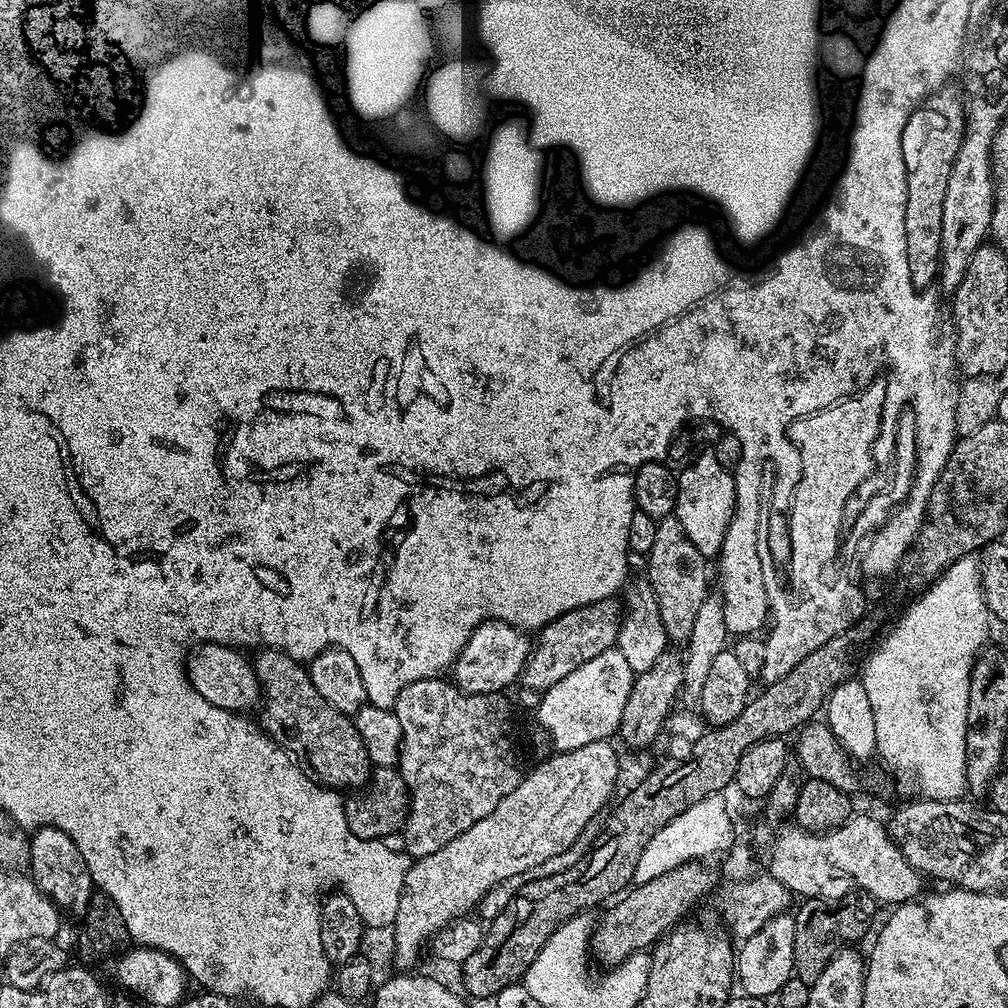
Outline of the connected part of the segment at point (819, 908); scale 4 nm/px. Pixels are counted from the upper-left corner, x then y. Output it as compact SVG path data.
M852 890L849 896L843 894L835 898L808 898L800 909L794 912L796 929L794 930L793 973L802 982L811 985L826 970L826 966L840 952L841 948L851 945L852 940L860 940L864 931L872 924L876 916L878 901L867 892Z

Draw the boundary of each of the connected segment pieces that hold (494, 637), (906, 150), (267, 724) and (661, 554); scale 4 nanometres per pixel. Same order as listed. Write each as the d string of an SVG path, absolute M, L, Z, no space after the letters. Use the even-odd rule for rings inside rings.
M493 618L479 624L472 632L466 642L466 646L460 651L460 657L456 659L455 664L450 669L451 679L457 688L462 692L470 694L490 694L491 692L503 693L504 688L508 688L512 683L519 681L524 674L524 664L528 661L529 654L534 647L533 641L528 640L528 636L520 628L515 628L515 623L509 622L504 618Z
M945 86L936 89L932 95L925 97L923 103L912 111L910 118L906 122L906 126L902 130L902 162L906 166L906 178L908 185L906 186L906 218L904 219L904 229L906 230L906 262L910 262L910 282L914 282L914 286L918 290L924 290L927 284L932 285L937 281L940 275L940 247L942 246L942 201L946 198L946 182L950 182L950 170L954 170L954 158L958 154L958 146L960 139L964 136L964 114L966 108L962 103L962 96L955 92L951 86Z
M265 647L257 651L254 667L262 685L263 696L258 724L267 735L268 732L272 735L276 743L273 745L303 761L319 783L333 790L363 788L374 771L374 765L353 717L347 712L334 710L334 706L330 706L330 702L326 702L326 698L314 690L307 667L279 648Z
M671 516L664 517L657 523L654 546L651 547L646 563L646 578L651 582L651 588L658 600L659 614L662 616L669 639L673 643L685 643L693 632L698 609L710 592L706 558L686 538L681 524Z

